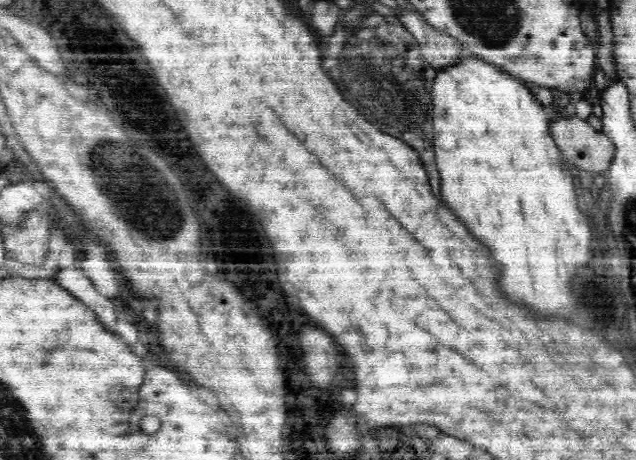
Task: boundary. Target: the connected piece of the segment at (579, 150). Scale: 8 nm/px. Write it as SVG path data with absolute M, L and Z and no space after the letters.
M571 114L550 120L550 134L571 167L604 173L612 164L614 143L587 120Z

